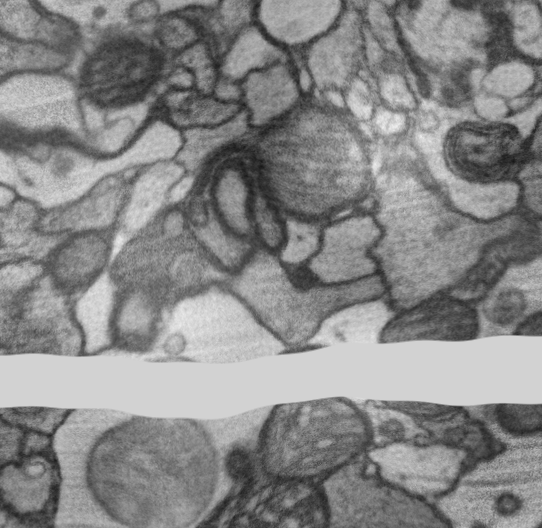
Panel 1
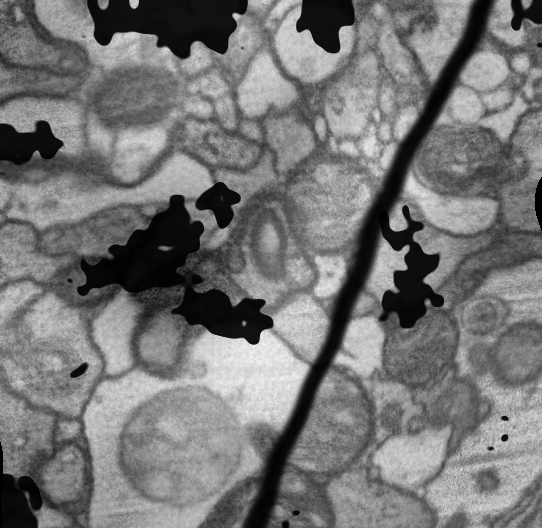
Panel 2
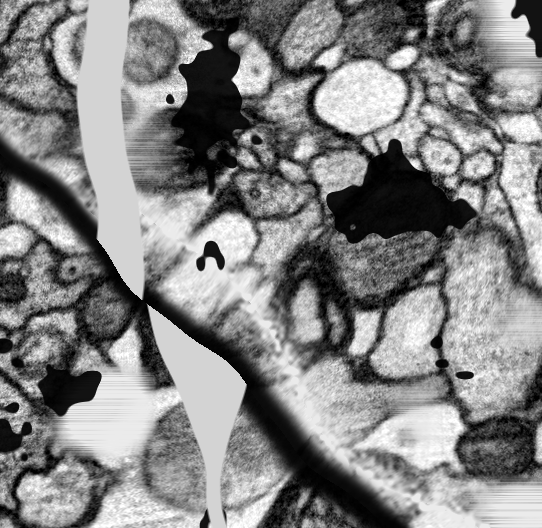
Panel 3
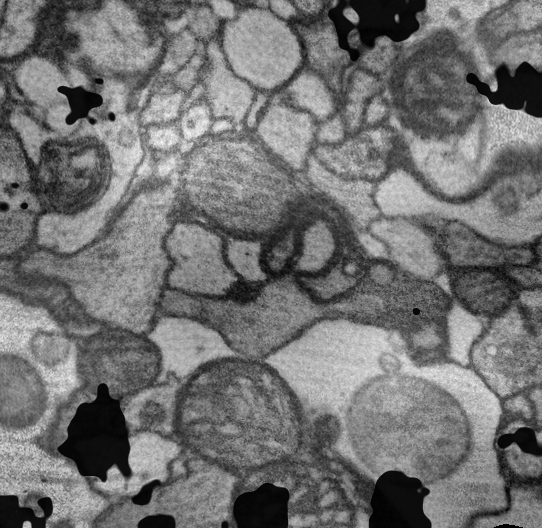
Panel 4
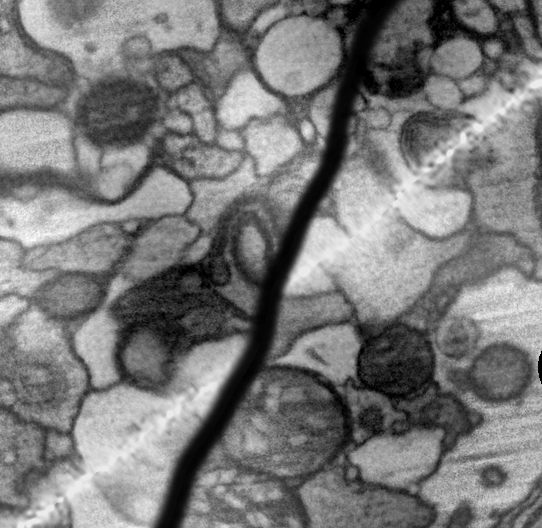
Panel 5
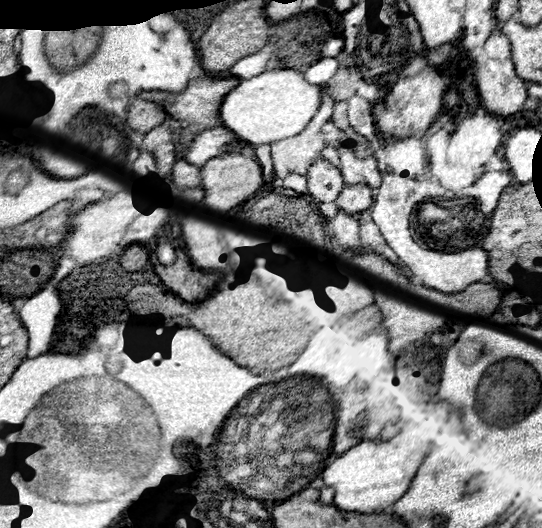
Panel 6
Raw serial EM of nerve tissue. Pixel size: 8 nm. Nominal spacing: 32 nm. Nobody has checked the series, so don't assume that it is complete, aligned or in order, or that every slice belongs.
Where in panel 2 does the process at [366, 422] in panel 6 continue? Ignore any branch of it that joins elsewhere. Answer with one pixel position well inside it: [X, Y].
[392, 407]

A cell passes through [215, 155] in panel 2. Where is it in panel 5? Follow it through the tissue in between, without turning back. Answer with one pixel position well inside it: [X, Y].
[185, 156]

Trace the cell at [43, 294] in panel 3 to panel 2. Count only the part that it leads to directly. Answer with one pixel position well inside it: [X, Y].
[10, 253]

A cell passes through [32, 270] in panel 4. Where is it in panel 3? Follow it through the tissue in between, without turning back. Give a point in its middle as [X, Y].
[492, 355]

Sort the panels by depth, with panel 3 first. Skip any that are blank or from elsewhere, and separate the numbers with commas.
3, 6, 4, 1, 5, 2

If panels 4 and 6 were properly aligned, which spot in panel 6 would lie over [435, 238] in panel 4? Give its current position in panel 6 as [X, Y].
[82, 216]

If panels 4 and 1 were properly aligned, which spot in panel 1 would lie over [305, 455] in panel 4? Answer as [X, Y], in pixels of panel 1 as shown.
[260, 482]

